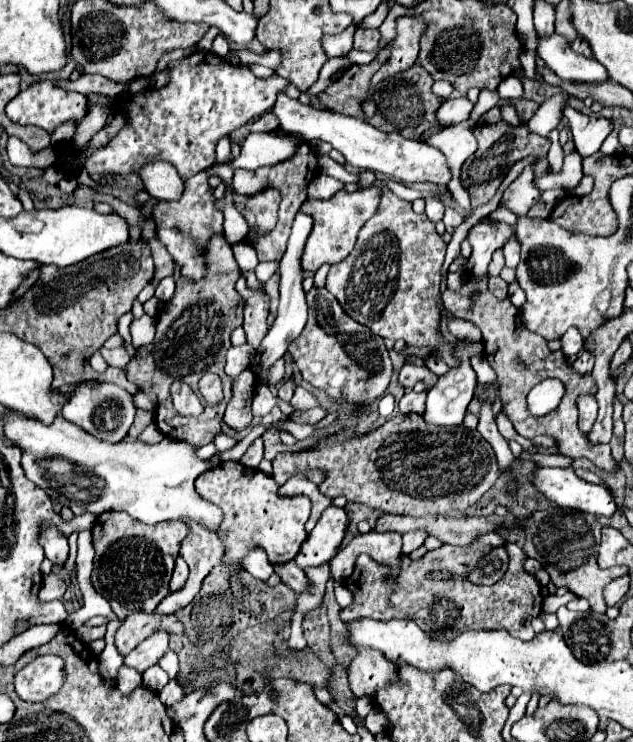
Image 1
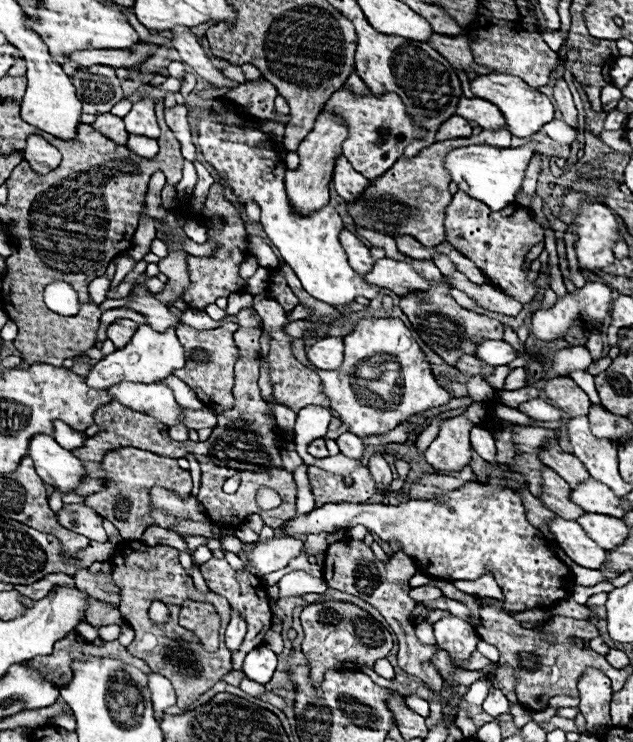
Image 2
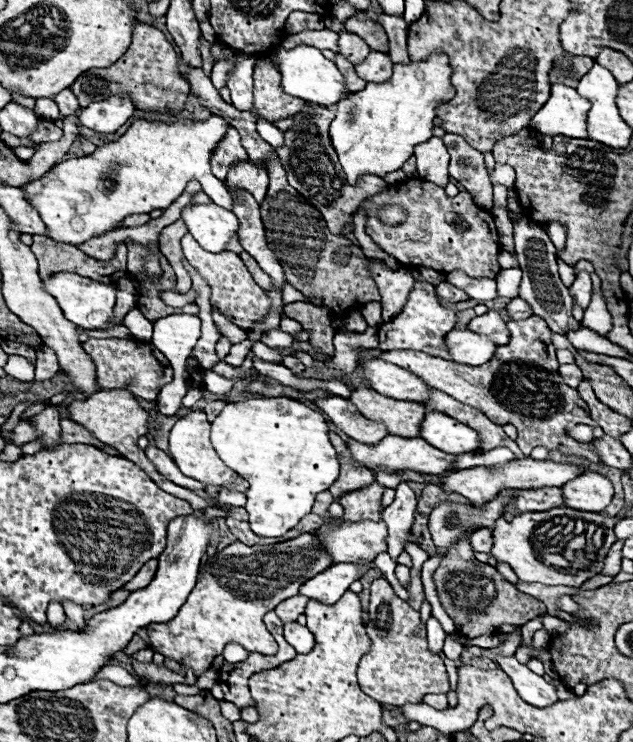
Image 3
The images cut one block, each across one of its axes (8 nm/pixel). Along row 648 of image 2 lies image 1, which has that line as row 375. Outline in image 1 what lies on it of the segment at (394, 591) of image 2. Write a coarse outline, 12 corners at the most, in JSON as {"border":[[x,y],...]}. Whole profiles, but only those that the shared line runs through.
{"border":[[406,362],[398,382],[404,388],[414,388],[424,380],[426,390],[436,384],[438,376],[426,366]]}

